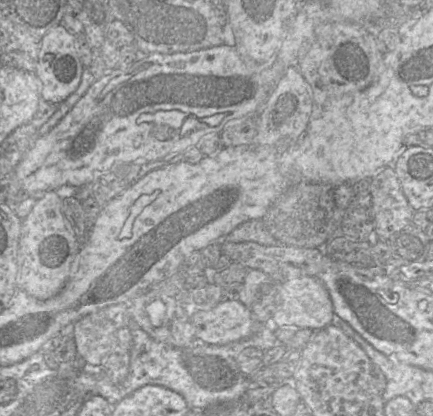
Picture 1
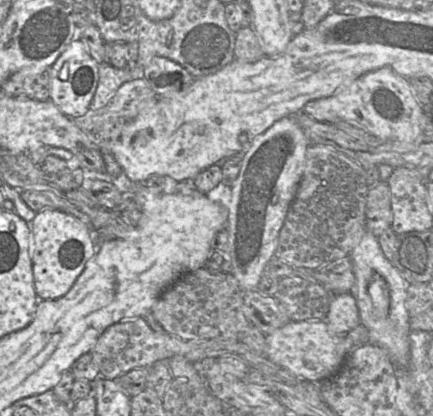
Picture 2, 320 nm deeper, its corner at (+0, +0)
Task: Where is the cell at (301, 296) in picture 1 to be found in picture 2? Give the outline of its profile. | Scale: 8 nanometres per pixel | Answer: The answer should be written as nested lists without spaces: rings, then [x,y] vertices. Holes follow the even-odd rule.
[[[350,293],[334,294],[331,296],[329,310],[325,323],[335,335],[346,335],[360,324],[358,308]]]

